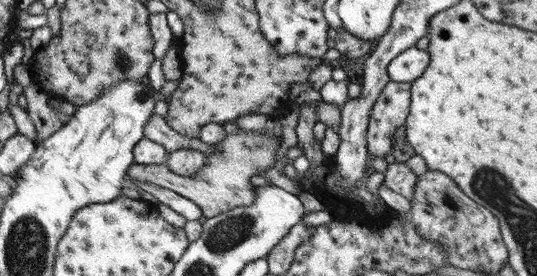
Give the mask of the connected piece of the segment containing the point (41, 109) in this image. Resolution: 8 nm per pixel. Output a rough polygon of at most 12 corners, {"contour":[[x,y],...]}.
{"contour":[[39,84],[23,88],[26,109],[39,141],[63,127],[65,118],[49,105]]}

